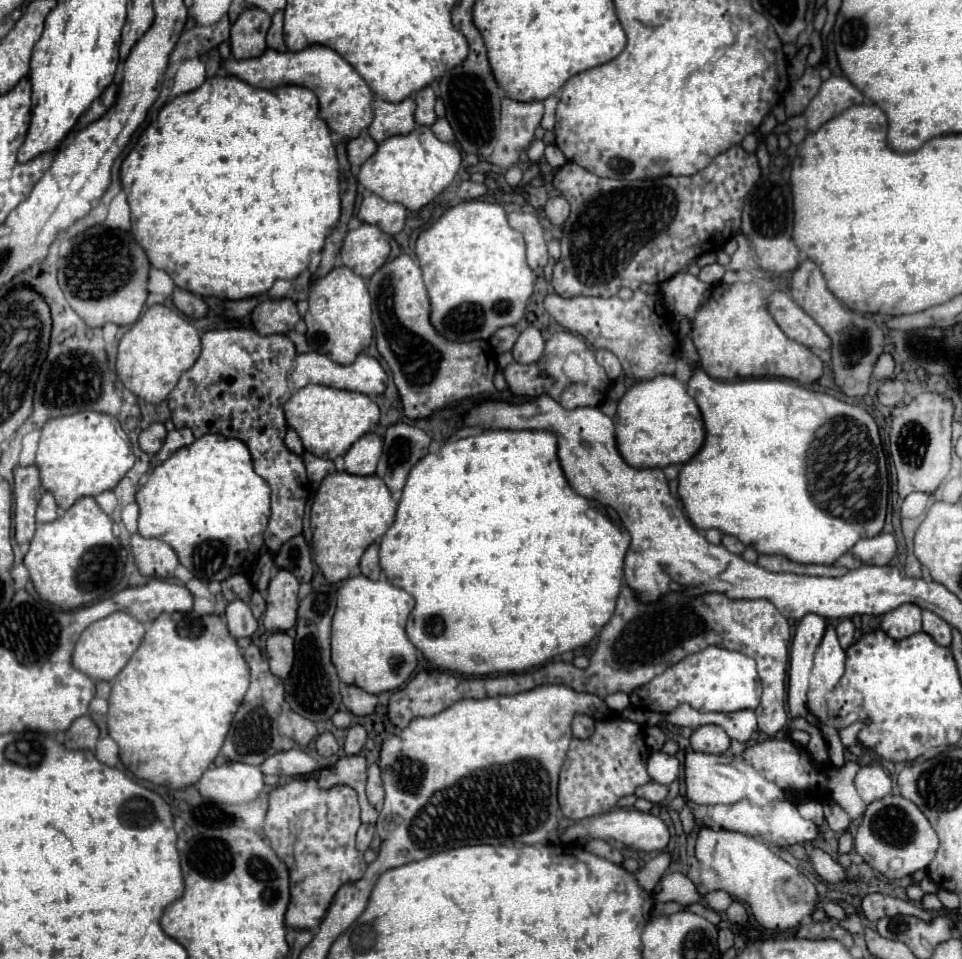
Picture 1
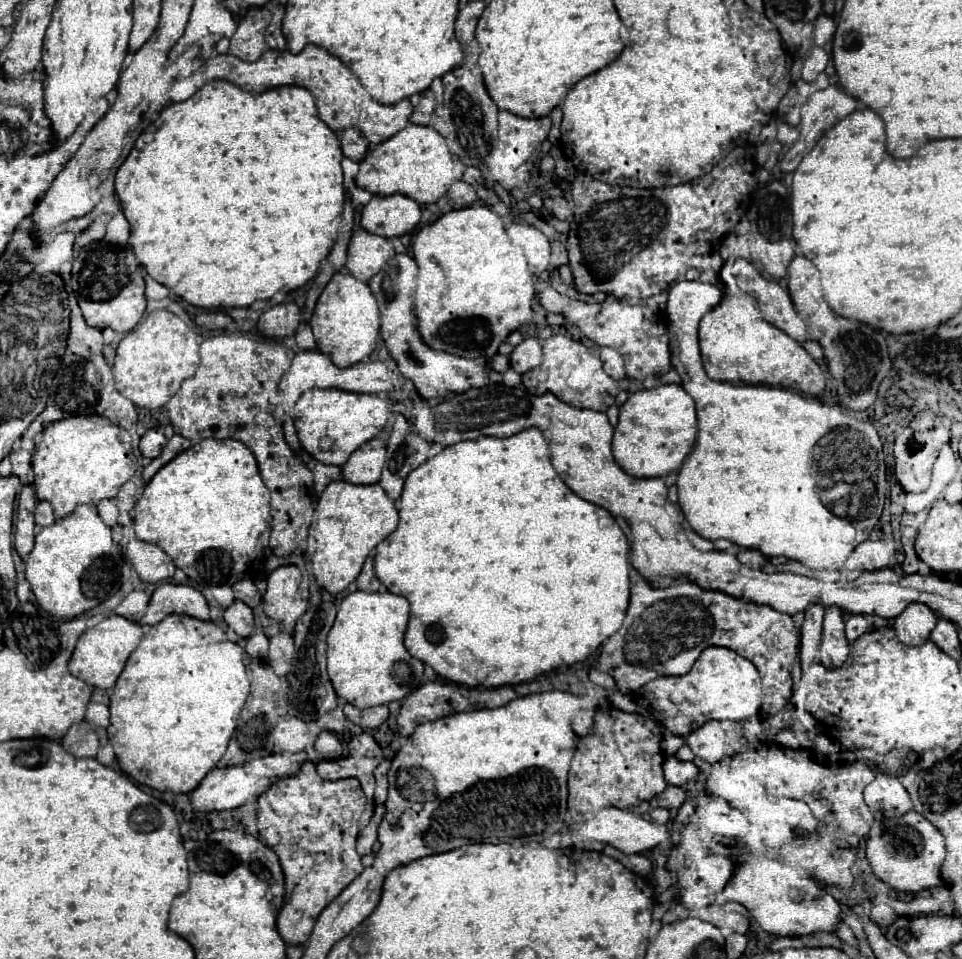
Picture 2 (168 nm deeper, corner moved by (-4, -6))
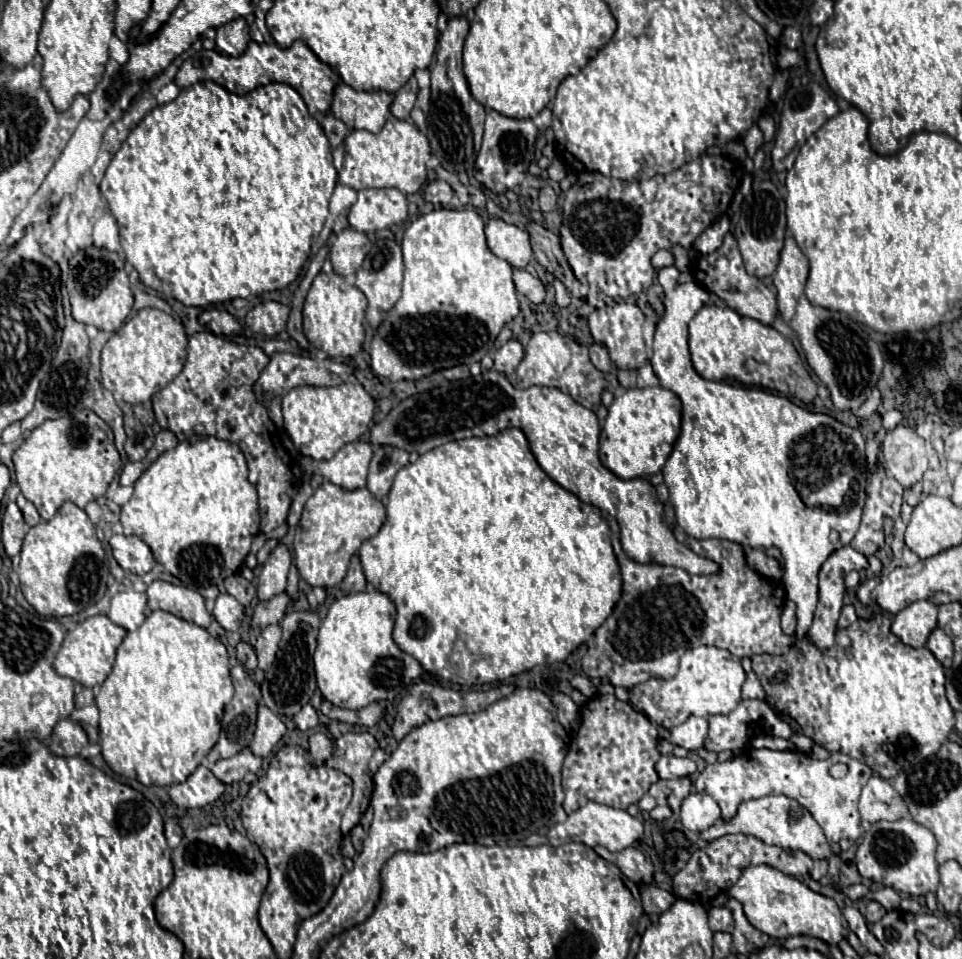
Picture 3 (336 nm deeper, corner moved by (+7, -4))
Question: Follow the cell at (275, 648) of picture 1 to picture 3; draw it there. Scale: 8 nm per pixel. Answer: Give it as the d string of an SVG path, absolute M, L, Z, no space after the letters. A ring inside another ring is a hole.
M279 624L267 626L261 632L261 636L257 638L255 652L257 652L257 658L259 658L259 668L261 670L267 670L275 662L279 640L281 640L281 626Z

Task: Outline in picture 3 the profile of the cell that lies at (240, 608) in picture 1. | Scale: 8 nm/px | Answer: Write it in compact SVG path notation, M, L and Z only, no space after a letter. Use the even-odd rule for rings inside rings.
M219 594L215 600L213 608L215 620L225 628L225 630L237 630L243 622L243 606L231 596L231 594Z

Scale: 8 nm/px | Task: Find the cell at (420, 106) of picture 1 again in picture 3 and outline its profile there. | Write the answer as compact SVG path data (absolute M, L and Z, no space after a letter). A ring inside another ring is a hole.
M413 76L409 79L408 83L395 94L395 98L393 98L391 106L389 106L391 114L393 114L395 118L401 118L401 120L407 118L409 112L411 112L411 108L415 106L418 91L418 83Z

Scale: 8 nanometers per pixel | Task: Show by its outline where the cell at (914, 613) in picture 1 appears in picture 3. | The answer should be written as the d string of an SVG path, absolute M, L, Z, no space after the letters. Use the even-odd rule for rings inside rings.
M917 600L893 616L891 630L907 646L923 648L929 634L937 628L937 604L929 600Z

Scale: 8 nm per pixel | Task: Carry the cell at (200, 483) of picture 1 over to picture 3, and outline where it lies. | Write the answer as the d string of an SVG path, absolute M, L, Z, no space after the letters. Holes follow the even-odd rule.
M191 436L185 442L179 442L173 450L163 452L143 474L141 478L135 482L135 492L131 496L131 500L127 504L121 506L121 524L123 524L123 534L135 534L139 536L153 552L155 560L167 570L171 572L175 578L179 578L187 588L205 588L205 586L221 586L223 580L231 574L235 574L239 570L239 566L243 564L245 556L249 554L251 548L251 540L259 534L259 510L257 510L257 488L247 480L247 462L245 456L241 452L241 448L233 442L227 440L219 440L213 436Z

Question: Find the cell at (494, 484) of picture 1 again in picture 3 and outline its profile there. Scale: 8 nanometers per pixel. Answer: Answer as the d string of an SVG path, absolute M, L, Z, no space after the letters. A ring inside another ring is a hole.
M507 428L495 436L485 438L447 442L425 452L413 464L403 466L397 472L389 492L387 520L383 522L379 534L361 544L359 558L367 582L395 602L397 618L393 640L397 642L397 646L411 654L427 672L462 686L478 686L498 680L501 682L519 672L531 670L537 664L553 664L565 660L577 646L593 636L593 632L605 622L613 606L621 598L621 572L611 548L609 524L601 518L599 508L581 502L575 494L553 482L541 470L529 450L525 434L519 428Z

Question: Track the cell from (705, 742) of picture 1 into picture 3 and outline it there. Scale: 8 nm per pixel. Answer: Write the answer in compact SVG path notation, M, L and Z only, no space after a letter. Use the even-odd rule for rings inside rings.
M689 716L683 724L669 730L669 742L683 746L687 750L703 748L705 734L707 734L707 720L699 716Z

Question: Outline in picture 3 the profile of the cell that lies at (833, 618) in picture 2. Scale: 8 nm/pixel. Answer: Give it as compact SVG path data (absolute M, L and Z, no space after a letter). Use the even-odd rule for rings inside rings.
M841 546L839 550L835 550L821 566L819 570L819 604L815 610L815 618L813 618L813 626L807 632L807 636L819 646L819 648L829 648L833 646L835 640L835 630L837 630L837 620L843 608L843 592L845 592L845 584L843 584L843 576L849 574L851 570L861 570L867 568L867 558L853 550L851 546Z

